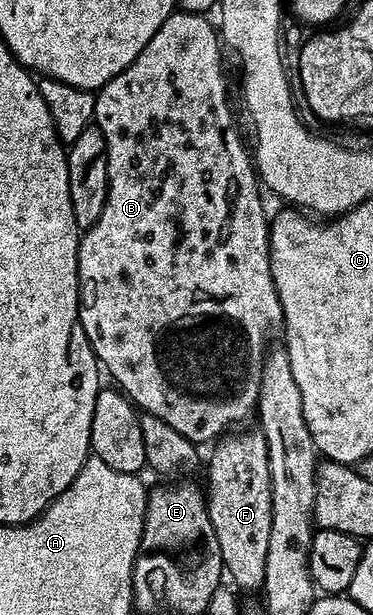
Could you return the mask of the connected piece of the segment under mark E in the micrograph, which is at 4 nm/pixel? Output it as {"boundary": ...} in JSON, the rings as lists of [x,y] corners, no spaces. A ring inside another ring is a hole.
{"boundary":[[[181,479],[176,483],[161,483],[158,489],[148,490],[149,502],[143,523],[141,549],[148,553],[165,553],[169,557],[180,558],[182,555],[196,552],[204,559],[209,557],[209,549],[219,549],[215,531],[211,527],[206,494],[197,485]]]}

